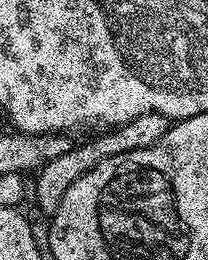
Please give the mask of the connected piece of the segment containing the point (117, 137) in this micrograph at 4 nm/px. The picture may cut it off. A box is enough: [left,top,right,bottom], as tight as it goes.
[31,112,171,218]

